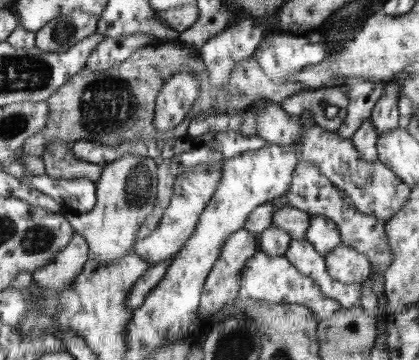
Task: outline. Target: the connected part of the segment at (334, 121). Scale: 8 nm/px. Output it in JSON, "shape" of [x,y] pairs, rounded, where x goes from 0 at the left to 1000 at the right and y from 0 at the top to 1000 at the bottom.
{"shape":[[[809,242],[797,250],[776,244],[749,253],[723,250],[718,258],[687,267],[671,283],[673,303],[699,319],[726,311],[752,314],[754,344],[788,364],[804,364],[821,339],[816,308],[828,289],[831,267]]]}

